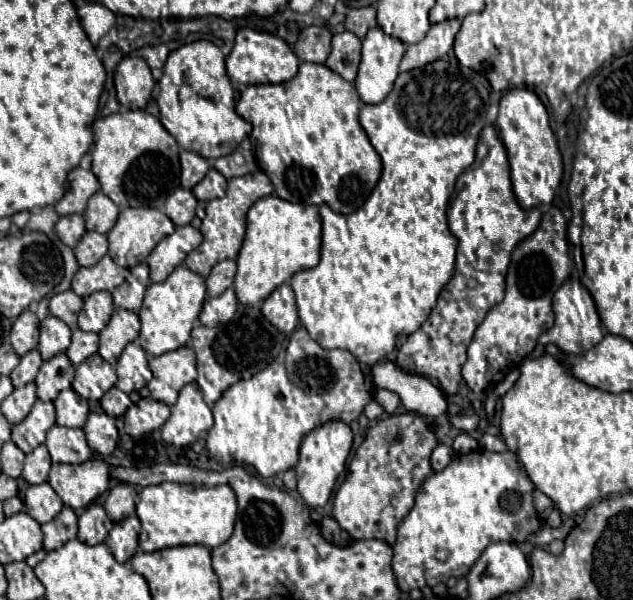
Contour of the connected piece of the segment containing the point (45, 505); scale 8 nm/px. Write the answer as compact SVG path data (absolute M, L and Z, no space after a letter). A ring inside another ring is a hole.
M48 482L44 484L36 484L36 486L30 486L26 490L26 496L24 496L24 506L26 506L26 512L40 524L46 524L50 522L60 510L62 510L62 500L60 496L52 490L52 486Z

